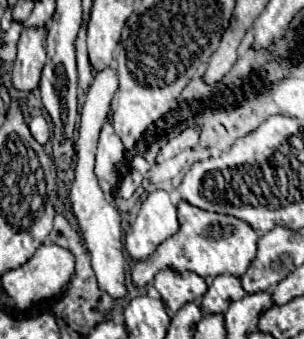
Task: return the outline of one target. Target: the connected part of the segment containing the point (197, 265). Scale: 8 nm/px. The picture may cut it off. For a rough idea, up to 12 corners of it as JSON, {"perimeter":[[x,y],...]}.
{"perimeter":[[178,204],[180,230],[132,268],[242,276],[258,252],[244,220]]}

